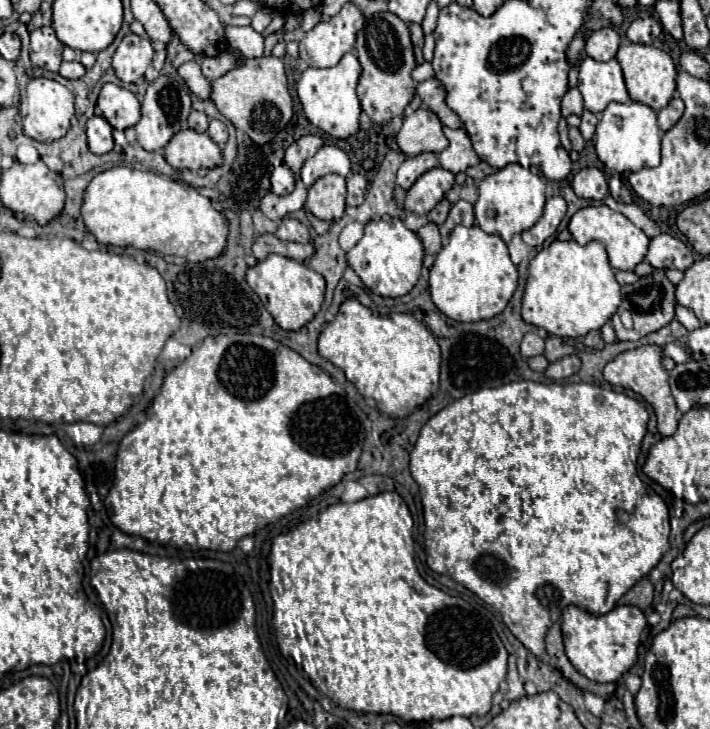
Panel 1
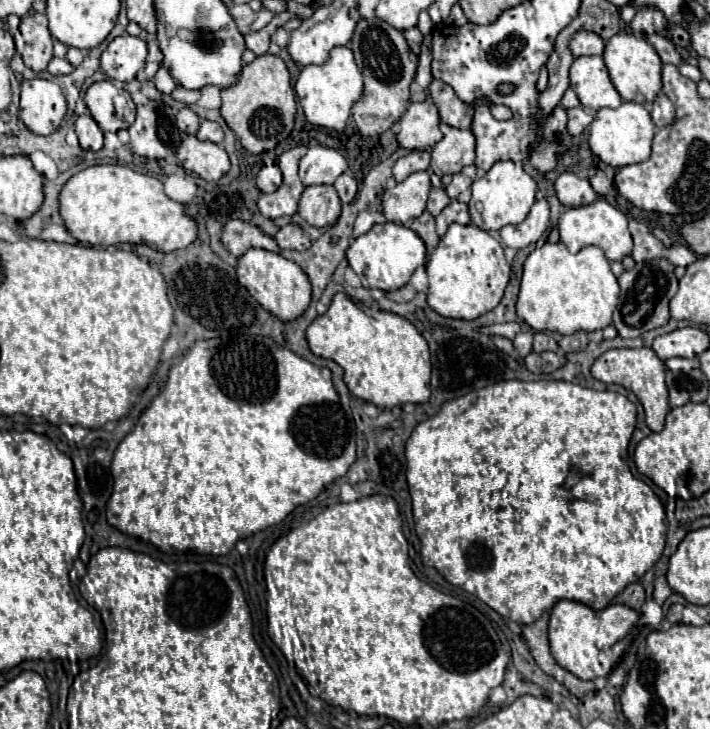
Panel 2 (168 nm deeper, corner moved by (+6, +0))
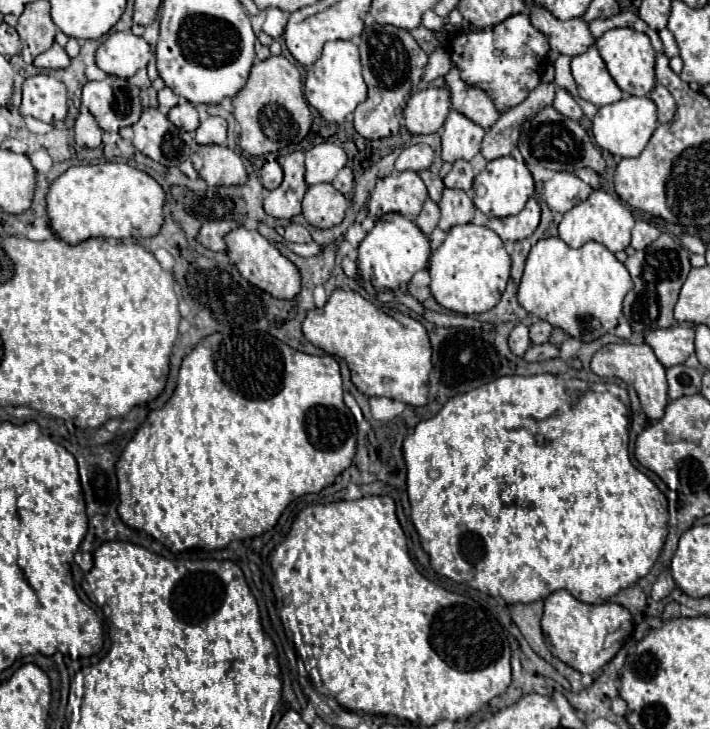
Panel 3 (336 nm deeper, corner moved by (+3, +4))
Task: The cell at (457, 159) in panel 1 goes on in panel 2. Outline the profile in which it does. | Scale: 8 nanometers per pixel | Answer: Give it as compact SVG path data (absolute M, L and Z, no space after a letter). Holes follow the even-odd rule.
M440 124L440 130L444 136L432 150L432 172L438 176L456 174L464 166L474 164L476 138L472 130L452 128L448 124Z

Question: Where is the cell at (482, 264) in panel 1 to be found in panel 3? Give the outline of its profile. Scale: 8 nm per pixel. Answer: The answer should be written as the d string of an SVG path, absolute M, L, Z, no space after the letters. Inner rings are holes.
M461 224L453 226L447 232L441 248L431 256L429 274L431 274L431 294L447 310L459 314L481 314L491 310L509 280L511 258L501 242L501 238L487 226Z

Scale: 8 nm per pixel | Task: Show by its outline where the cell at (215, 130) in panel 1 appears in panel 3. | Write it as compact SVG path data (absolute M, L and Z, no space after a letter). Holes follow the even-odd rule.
M209 116L197 128L195 140L199 144L225 144L227 136L227 122L221 116Z

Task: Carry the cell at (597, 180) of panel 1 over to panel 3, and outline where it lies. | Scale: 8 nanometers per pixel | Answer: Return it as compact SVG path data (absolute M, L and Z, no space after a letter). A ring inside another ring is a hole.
M555 172L555 176L543 184L543 198L547 206L561 214L587 200L591 192L593 188L571 172Z

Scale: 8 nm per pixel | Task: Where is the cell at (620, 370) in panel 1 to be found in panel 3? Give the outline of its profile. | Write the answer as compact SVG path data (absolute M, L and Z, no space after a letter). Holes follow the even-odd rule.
M607 344L591 360L591 370L601 378L621 378L639 394L641 406L651 420L661 420L667 408L667 378L665 368L647 344Z

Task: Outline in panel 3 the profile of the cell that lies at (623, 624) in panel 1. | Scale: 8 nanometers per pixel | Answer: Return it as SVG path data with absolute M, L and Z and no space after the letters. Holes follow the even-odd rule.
M557 590L553 596L545 598L545 612L543 612L543 636L545 644L553 656L557 656L567 666L579 670L581 674L597 674L621 648L621 644L613 644L611 648L603 648L605 636L619 628L629 626L633 616L621 604L605 602L605 604L585 604L573 598L567 590Z

